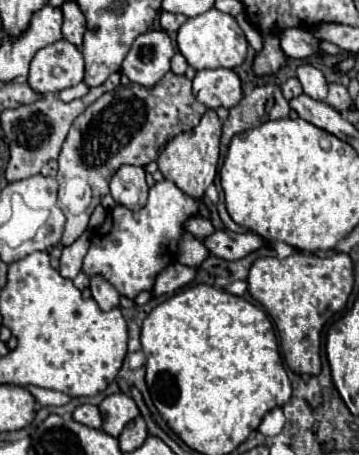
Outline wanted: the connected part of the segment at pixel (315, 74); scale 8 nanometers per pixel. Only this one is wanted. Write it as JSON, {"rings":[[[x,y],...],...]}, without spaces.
{"rings":[[[303,63],[303,65],[297,67],[297,79],[301,81],[303,91],[311,99],[315,99],[315,101],[327,99],[327,81],[325,81],[325,75],[321,73],[321,69]]]}

